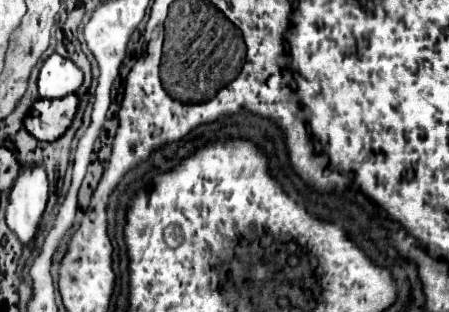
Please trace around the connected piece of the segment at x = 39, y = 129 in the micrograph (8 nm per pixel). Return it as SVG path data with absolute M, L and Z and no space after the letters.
M68 94L66 98L58 100L40 98L36 106L32 106L32 110L28 112L24 128L40 142L54 142L68 130L76 114L76 106L76 94Z

